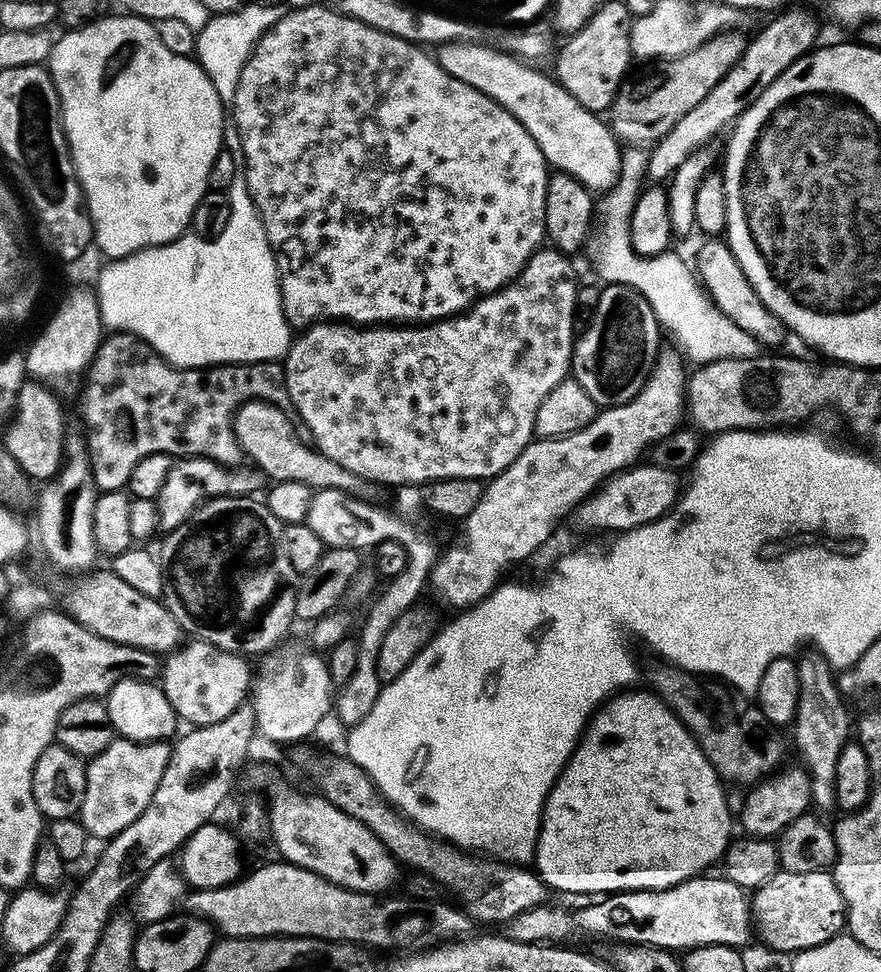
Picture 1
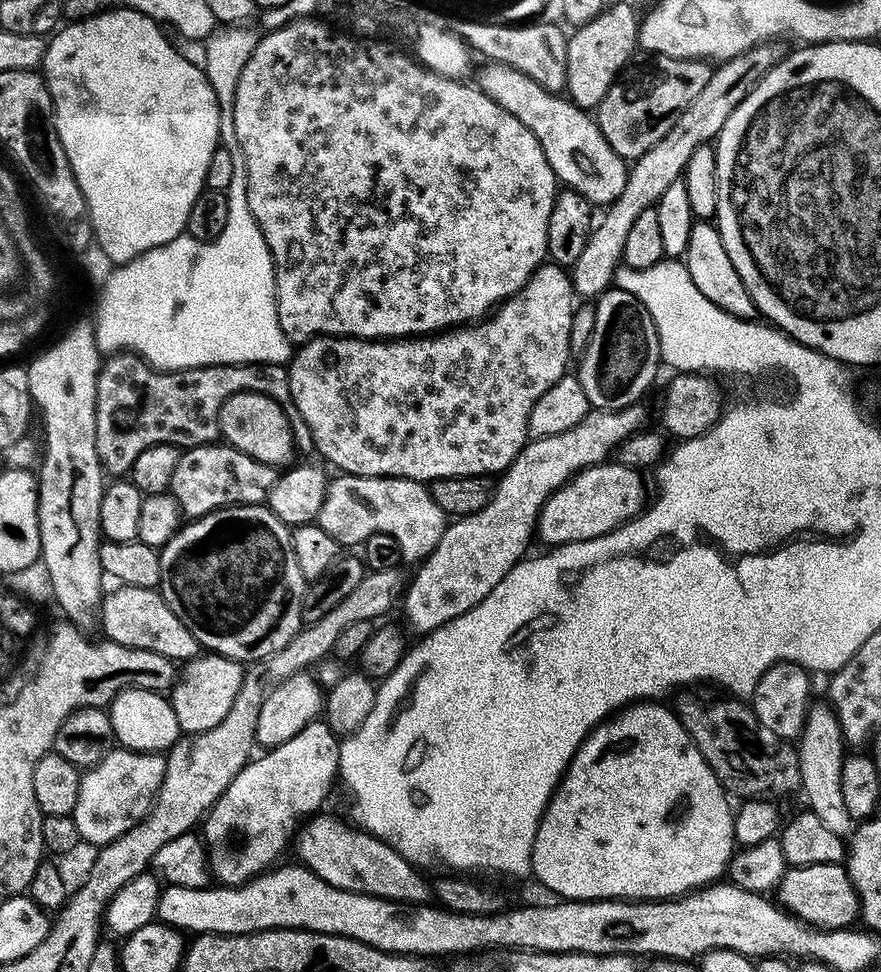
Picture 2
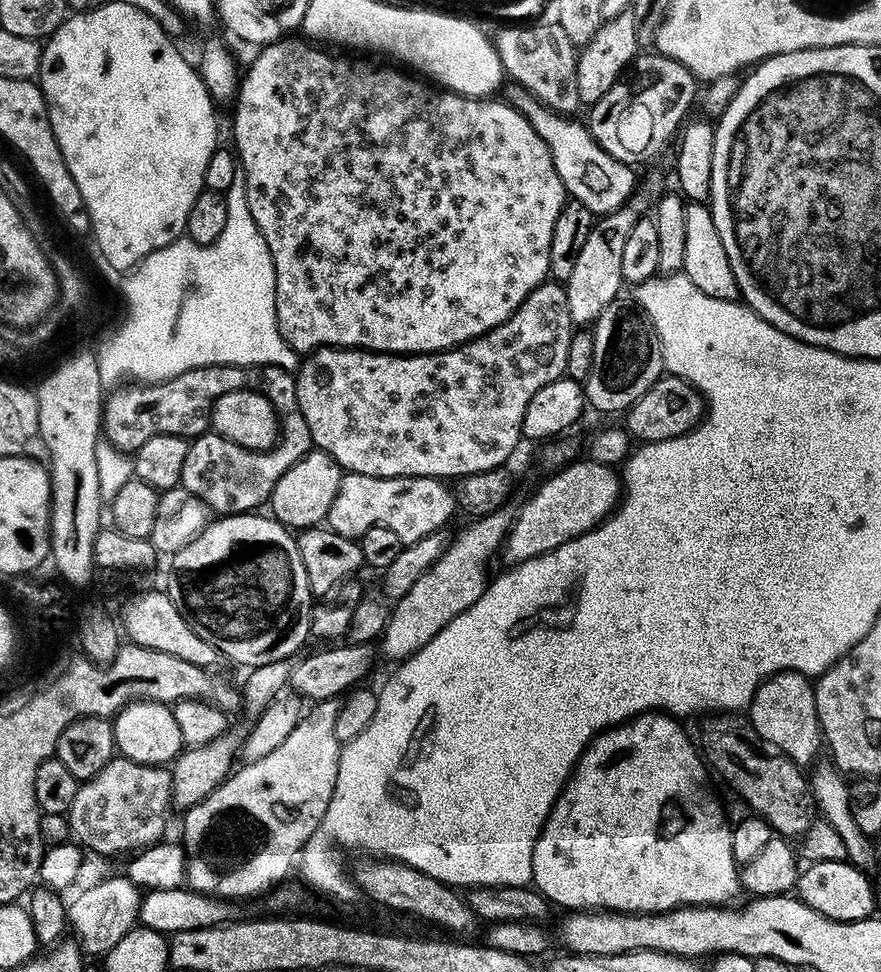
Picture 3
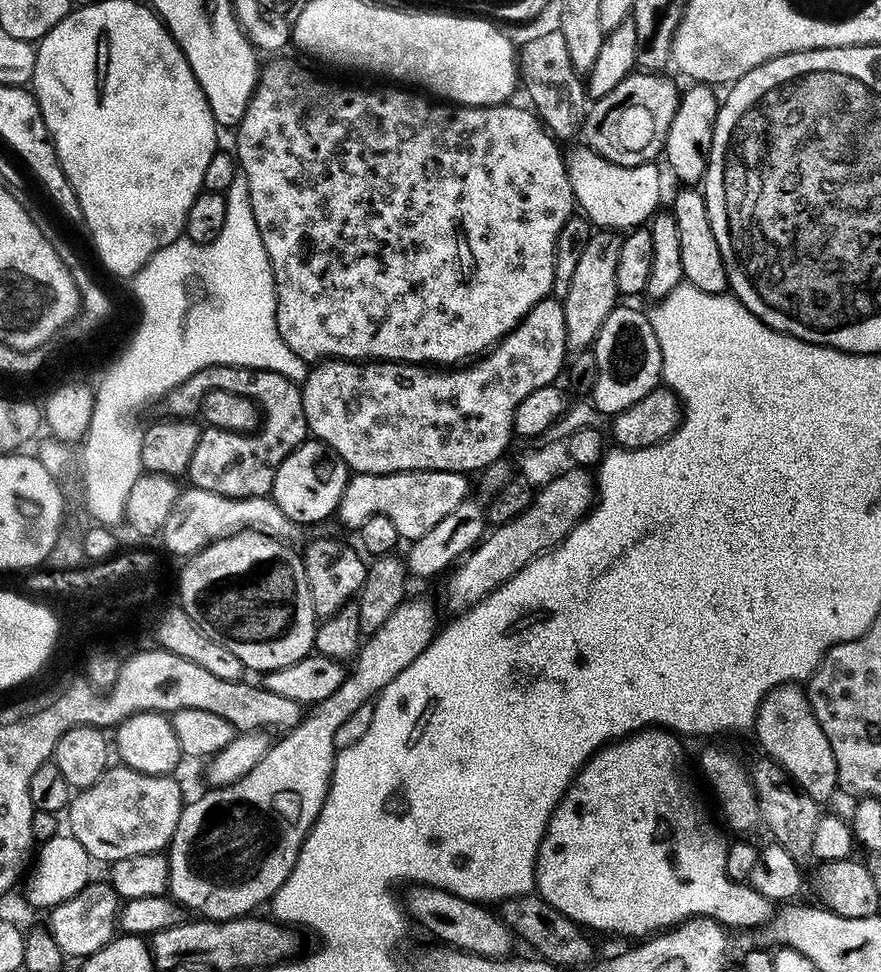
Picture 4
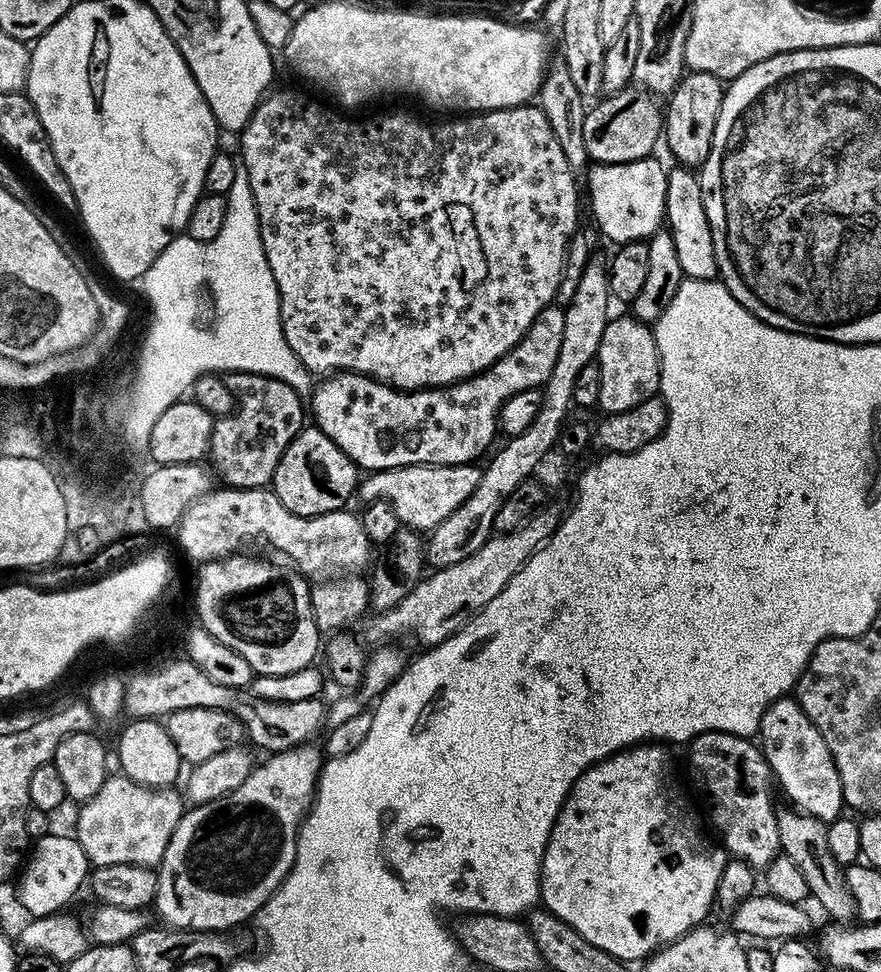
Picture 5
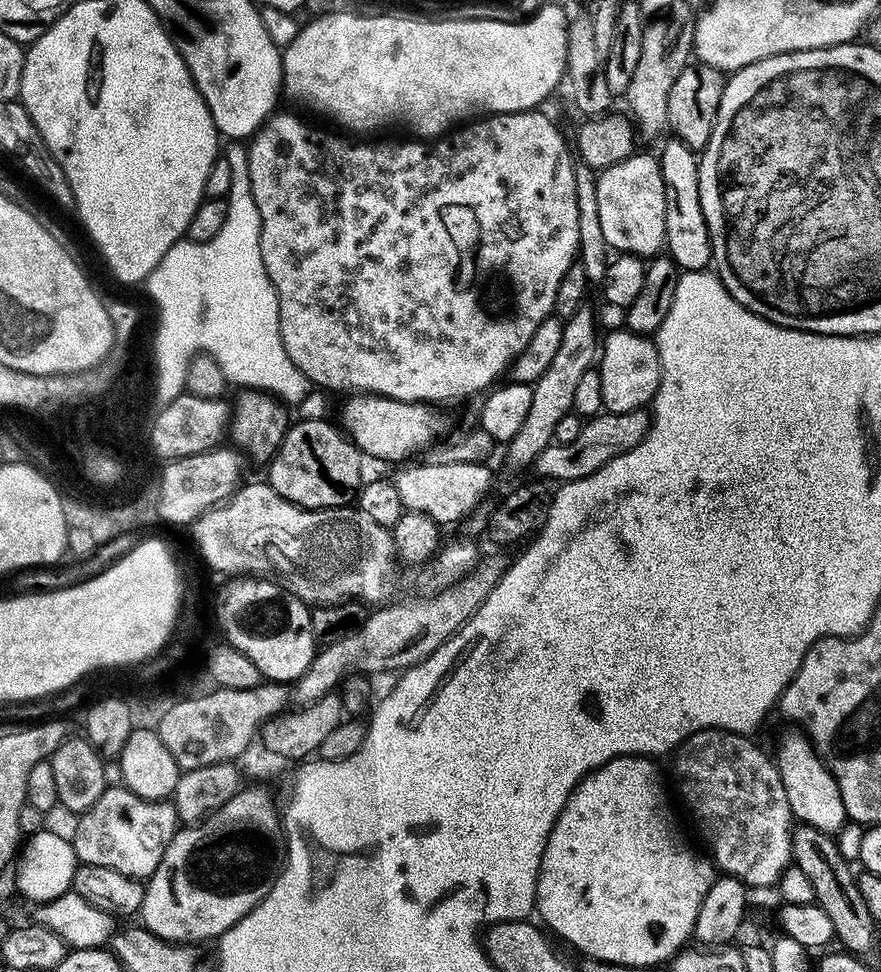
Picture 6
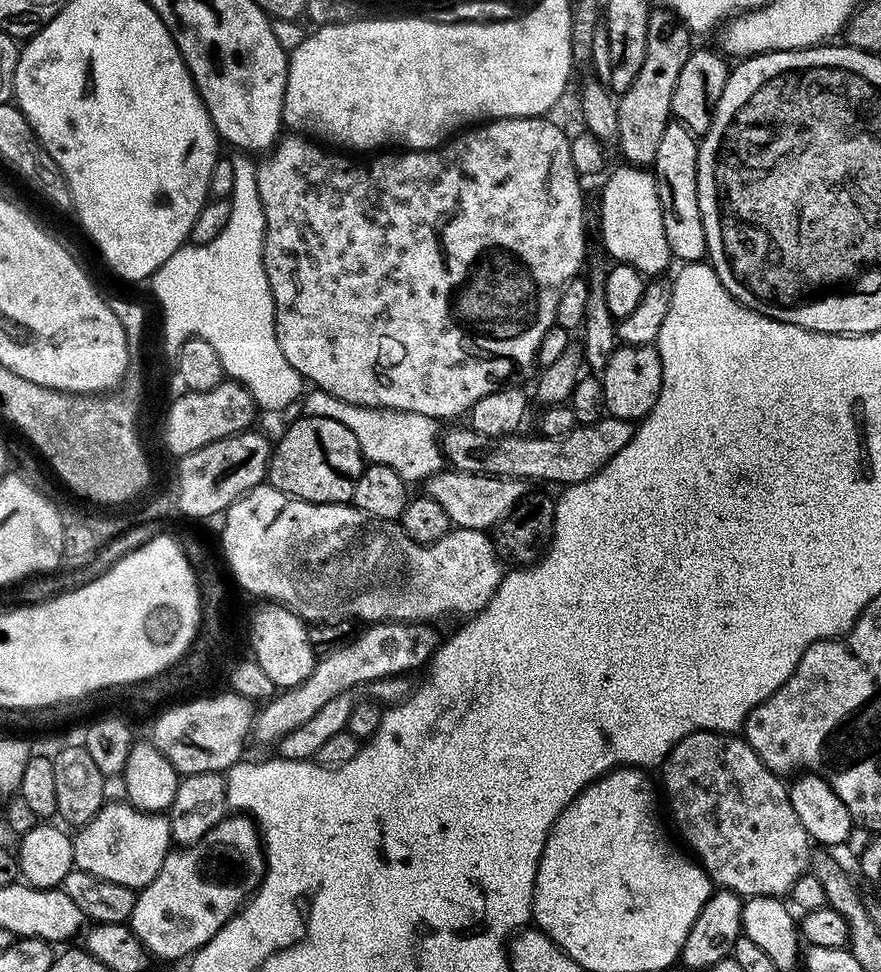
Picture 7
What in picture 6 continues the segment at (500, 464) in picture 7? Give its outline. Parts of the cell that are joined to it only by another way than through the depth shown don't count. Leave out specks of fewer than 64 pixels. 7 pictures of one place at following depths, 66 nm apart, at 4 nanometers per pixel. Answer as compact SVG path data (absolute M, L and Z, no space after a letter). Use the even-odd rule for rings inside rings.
M644 408L630 410L629 412L601 411L599 416L593 416L583 425L578 438L568 445L551 443L548 448L538 454L534 471L544 480L556 479L560 481L577 480L594 474L606 462L618 458L618 454L626 454L642 442L648 432L650 416Z

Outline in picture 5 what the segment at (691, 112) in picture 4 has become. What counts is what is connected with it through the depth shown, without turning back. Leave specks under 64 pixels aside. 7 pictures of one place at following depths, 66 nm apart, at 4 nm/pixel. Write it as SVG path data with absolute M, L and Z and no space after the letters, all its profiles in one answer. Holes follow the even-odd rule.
M689 71L667 97L668 108L666 104L662 112L662 140L676 155L677 165L696 170L706 162L714 142L714 126L722 110L725 87L725 81L714 74Z

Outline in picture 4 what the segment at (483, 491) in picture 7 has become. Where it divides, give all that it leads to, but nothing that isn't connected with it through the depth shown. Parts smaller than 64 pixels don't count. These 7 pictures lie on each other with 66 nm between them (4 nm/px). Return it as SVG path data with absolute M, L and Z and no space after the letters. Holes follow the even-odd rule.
M391 472L385 476L359 473L360 484L349 482L344 500L338 509L338 520L346 527L355 529L366 522L368 516L382 514L398 526L398 534L408 542L422 538L454 510L462 501L469 499L469 477L463 472Z

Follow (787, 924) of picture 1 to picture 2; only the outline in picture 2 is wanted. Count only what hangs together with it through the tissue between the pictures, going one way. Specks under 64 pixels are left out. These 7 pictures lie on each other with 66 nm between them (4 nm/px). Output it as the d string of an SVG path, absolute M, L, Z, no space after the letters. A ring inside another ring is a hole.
M844 864L789 867L780 880L780 887L775 889L774 896L784 911L817 930L852 928L860 914L860 899Z

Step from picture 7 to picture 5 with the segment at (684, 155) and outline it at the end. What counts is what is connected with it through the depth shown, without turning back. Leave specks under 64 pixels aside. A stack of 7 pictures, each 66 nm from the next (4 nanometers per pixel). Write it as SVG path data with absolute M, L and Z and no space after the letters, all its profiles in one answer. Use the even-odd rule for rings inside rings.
M683 166L669 167L667 173L664 218L666 231L674 238L678 263L689 280L715 280L718 273L714 254L714 234L710 230L710 218L706 218L700 177L693 169Z

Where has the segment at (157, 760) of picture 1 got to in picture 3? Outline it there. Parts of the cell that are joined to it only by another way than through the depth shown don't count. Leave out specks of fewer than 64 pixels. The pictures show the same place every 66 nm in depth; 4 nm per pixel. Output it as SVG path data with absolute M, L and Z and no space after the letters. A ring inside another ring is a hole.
M117 755L98 774L81 783L67 812L68 827L77 845L100 856L133 853L159 841L172 808L172 773L163 764L143 764Z

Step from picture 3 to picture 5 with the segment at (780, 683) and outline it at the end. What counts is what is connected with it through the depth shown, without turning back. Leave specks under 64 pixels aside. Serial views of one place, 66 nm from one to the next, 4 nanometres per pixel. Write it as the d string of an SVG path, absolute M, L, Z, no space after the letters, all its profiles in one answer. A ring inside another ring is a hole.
M791 695L775 700L768 705L766 714L762 714L758 747L770 766L779 791L781 788L799 811L825 822L842 815L846 808L842 778L838 766L832 761L830 746L826 746L826 738L822 738L818 726L810 722L806 710L802 710Z

